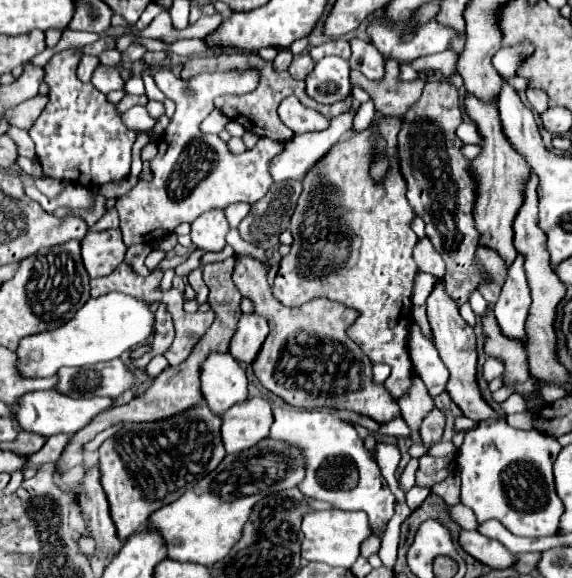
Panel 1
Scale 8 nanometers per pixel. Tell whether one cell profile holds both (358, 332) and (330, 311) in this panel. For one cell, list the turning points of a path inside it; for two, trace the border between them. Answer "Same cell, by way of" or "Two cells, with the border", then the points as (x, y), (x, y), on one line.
Two cells, with the border (315, 299), (330, 299), (356, 310), (356, 321), (349, 325), (345, 335), (350, 340), (353, 340), (353, 343), (356, 343), (362, 352)

